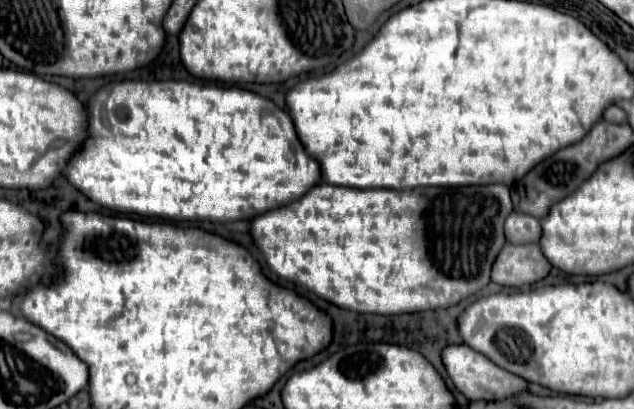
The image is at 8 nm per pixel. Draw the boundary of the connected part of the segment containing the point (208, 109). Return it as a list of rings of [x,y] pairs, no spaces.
[[[118,81],[118,83],[110,83],[106,85],[102,91],[98,91],[90,101],[88,101],[88,111],[90,111],[90,137],[86,139],[84,147],[72,157],[72,163],[66,167],[64,175],[66,179],[78,187],[84,195],[88,195],[92,201],[114,209],[114,211],[122,211],[122,213],[138,213],[138,215],[146,215],[146,217],[168,217],[168,219],[176,219],[176,221],[238,221],[238,219],[254,219],[254,215],[262,215],[262,211],[270,211],[274,207],[280,207],[282,203],[290,203],[290,199],[298,199],[298,195],[306,195],[306,191],[310,187],[316,187],[320,183],[318,179],[318,165],[314,163],[314,159],[310,159],[310,155],[306,155],[306,149],[302,147],[302,143],[298,143],[298,135],[294,135],[294,123],[290,123],[290,113],[284,109],[278,109],[270,99],[264,99],[252,91],[240,89],[240,87],[228,87],[228,85],[198,85],[198,83],[188,83],[188,81]]]

